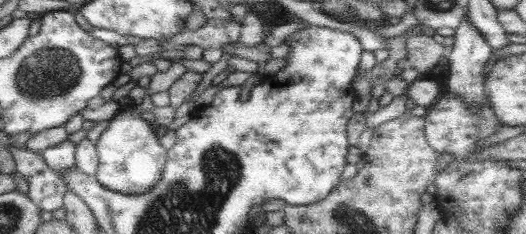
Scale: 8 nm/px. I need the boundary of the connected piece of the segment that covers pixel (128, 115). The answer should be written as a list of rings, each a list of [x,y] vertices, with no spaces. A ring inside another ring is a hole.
[[[135,106],[119,109],[95,142],[99,159],[95,178],[100,184],[108,190],[135,195],[152,188],[166,166],[167,151],[160,145],[154,126],[142,118]]]

